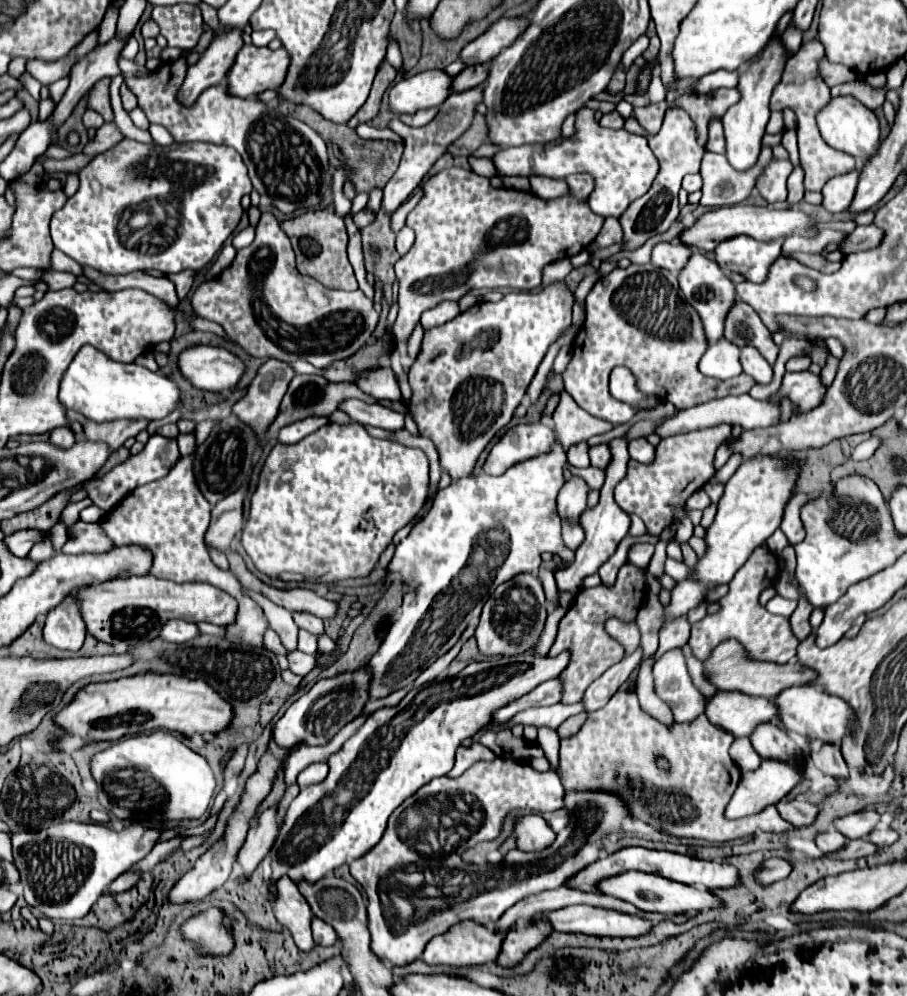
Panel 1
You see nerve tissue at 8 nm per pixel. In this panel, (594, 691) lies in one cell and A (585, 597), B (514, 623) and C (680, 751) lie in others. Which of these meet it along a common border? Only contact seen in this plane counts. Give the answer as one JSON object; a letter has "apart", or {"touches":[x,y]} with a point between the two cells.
{"A":{"touches":[599,676]},"B":"apart","C":{"touches":[605,704]}}

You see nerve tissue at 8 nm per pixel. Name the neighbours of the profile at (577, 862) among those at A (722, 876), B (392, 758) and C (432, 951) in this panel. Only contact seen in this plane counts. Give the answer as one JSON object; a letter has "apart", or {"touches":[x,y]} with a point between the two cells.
{"A":{"touches":[581,870]},"B":{"touches":[392,814]},"C":{"touches":[451,929]}}

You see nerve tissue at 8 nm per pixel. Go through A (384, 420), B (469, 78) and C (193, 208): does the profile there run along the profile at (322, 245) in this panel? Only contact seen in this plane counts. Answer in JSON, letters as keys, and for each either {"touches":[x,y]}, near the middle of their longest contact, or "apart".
{"A":"apart","B":"apart","C":"apart"}

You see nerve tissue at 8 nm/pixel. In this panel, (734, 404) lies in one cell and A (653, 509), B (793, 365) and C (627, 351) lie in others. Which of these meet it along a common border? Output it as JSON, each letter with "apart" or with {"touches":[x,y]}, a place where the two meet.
{"A":{"touches":[698,428]},"B":"apart","C":{"touches":[712,399]}}

